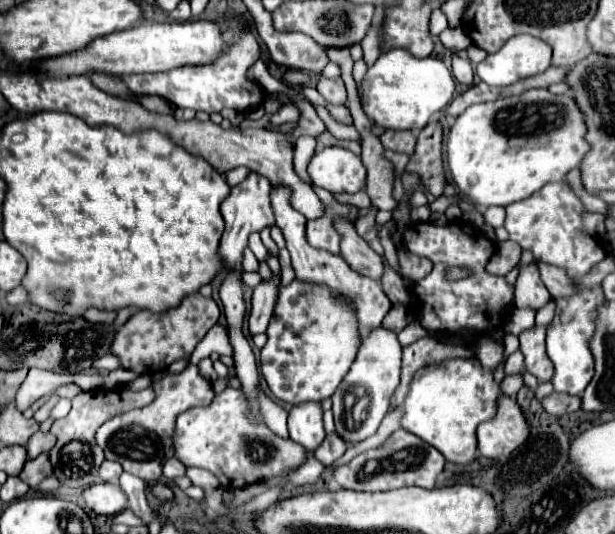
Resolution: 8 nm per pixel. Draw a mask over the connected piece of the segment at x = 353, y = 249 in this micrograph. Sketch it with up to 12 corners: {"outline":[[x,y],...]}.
{"outline":[[348,220],[336,222],[342,258],[368,278],[380,280],[384,260]]}

